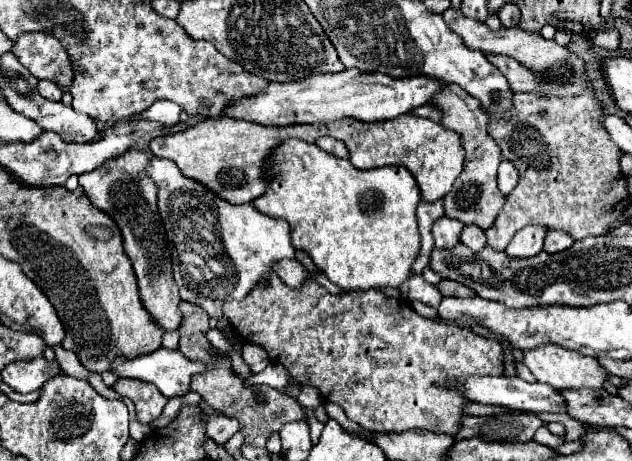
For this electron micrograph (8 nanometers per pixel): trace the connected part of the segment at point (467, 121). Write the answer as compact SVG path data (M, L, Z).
M458 84L448 86L448 90L444 90L444 98L436 98L436 102L432 102L432 104L440 106L444 110L442 126L460 134L460 140L462 140L462 146L466 152L463 170L458 176L458 180L454 182L452 192L442 198L444 200L444 214L448 218L456 218L464 224L476 224L482 230L486 230L496 220L500 206L504 206L504 196L498 192L498 186L496 186L500 148L496 146L496 142L492 142L492 136L486 130L488 118L482 112L480 102L476 98L472 98Z

